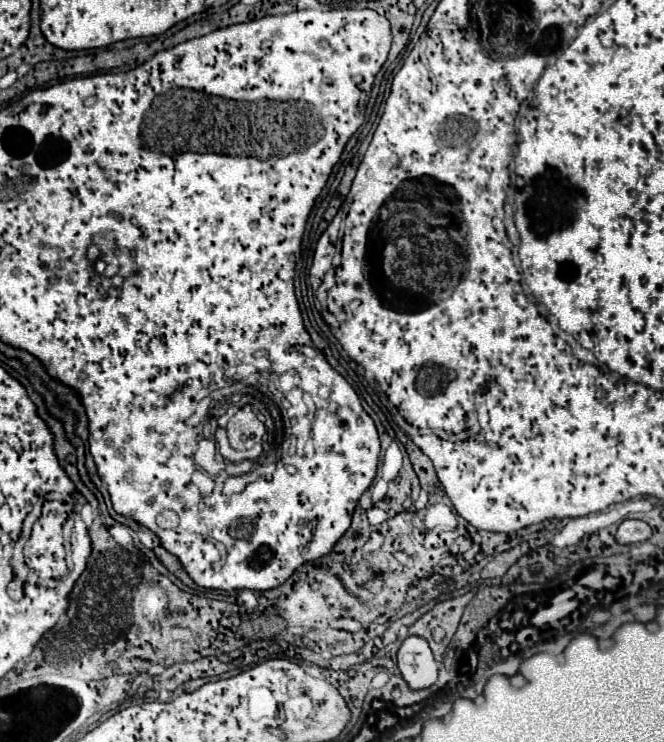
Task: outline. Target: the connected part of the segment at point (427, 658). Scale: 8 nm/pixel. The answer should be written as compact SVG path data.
M409 636L397 652L397 664L413 690L429 688L437 680L437 662L429 648L429 642L421 636Z

